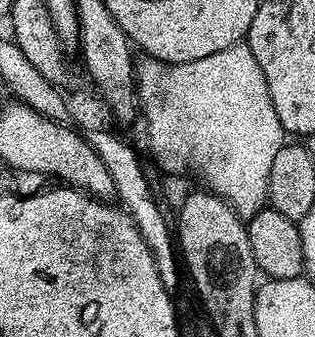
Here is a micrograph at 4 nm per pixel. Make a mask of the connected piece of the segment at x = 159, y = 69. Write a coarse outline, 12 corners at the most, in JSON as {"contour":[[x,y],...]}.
{"contour":[[248,42],[135,67],[154,161],[248,221],[286,142]]}

